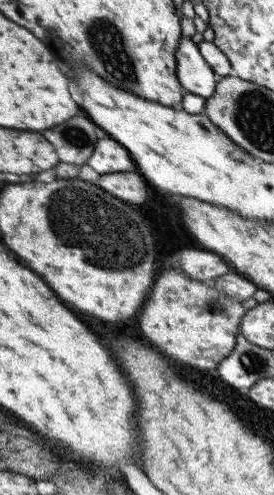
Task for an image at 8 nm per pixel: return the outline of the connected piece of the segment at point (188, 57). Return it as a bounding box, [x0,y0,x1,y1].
[174,38,218,99]

